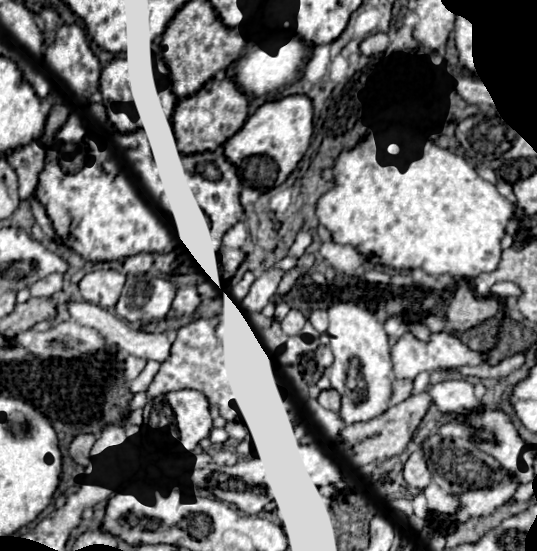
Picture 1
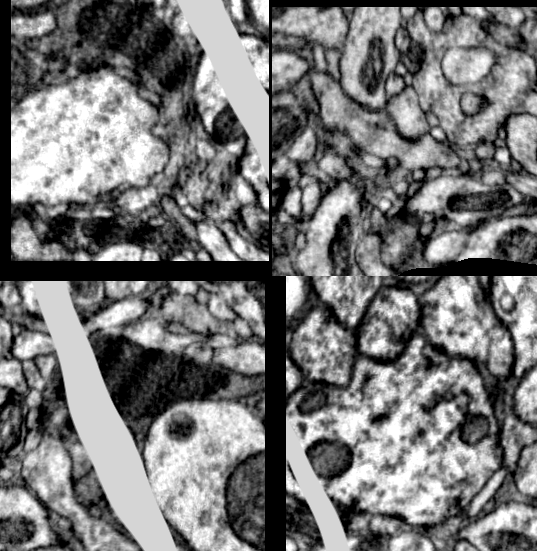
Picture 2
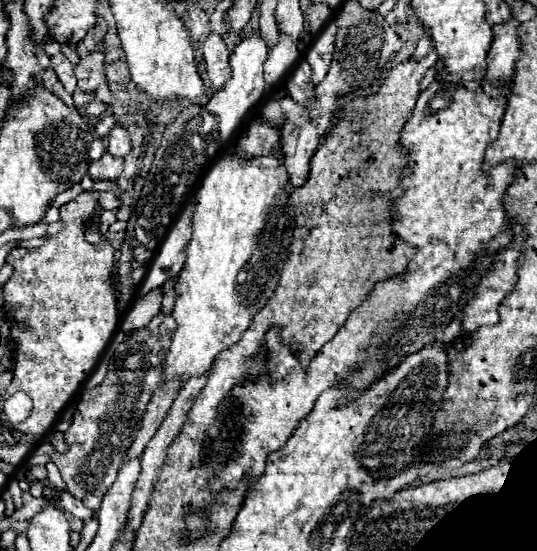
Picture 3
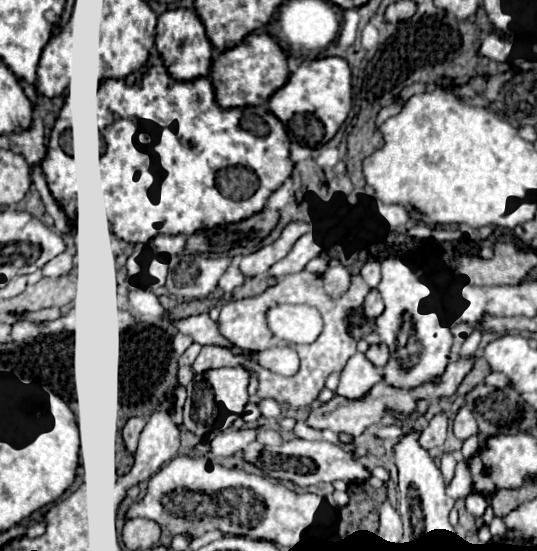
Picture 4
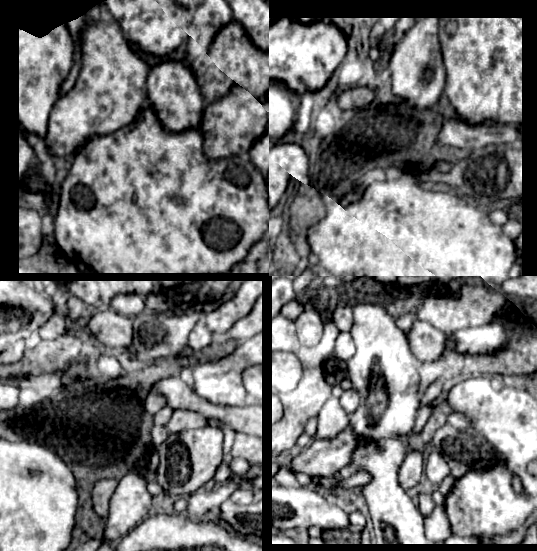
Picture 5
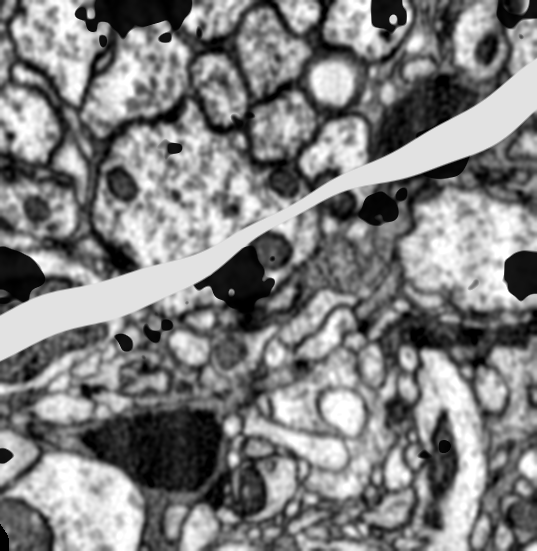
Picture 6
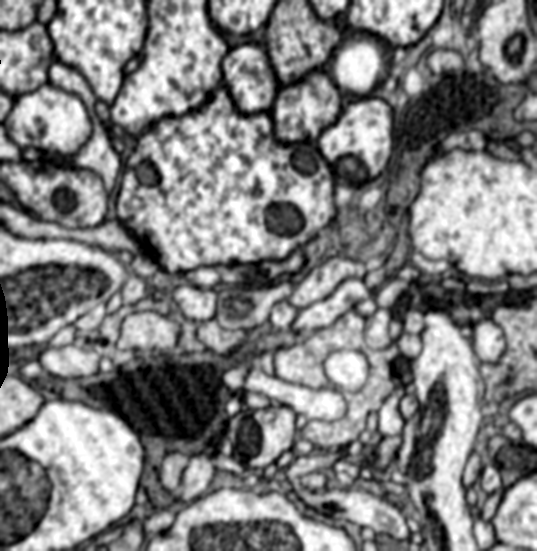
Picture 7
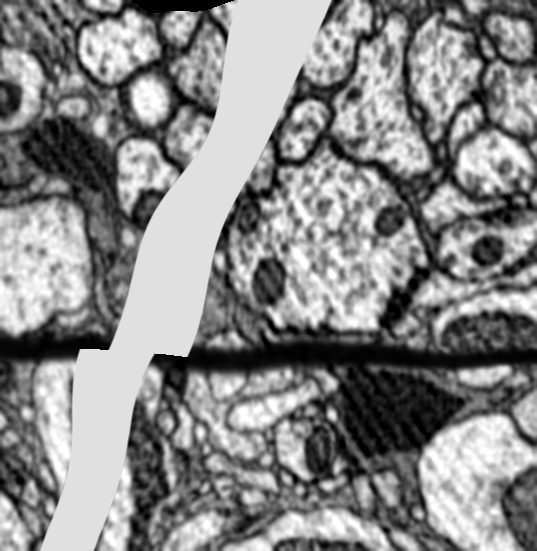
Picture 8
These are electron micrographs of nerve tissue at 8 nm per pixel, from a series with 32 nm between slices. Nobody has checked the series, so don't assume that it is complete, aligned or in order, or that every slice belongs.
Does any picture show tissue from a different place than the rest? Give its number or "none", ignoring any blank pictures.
3

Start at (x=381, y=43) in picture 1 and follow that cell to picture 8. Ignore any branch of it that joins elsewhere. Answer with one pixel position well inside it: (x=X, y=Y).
(x=75, y=108)

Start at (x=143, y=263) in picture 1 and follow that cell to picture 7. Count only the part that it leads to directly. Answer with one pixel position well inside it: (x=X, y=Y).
(x=206, y=277)

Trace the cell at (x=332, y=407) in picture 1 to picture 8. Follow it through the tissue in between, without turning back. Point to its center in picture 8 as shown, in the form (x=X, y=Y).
(x=167, y=420)

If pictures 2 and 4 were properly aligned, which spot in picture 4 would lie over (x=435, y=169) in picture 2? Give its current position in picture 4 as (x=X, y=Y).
(x=329, y=433)

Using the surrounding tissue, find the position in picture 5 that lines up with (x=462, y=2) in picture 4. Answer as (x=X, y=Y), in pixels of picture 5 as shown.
(x=423, y=87)

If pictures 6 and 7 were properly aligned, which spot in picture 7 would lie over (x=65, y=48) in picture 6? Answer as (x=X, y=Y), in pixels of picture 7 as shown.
(x=101, y=50)

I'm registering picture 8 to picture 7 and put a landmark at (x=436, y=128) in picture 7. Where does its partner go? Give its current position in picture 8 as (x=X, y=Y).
(x=76, y=172)

